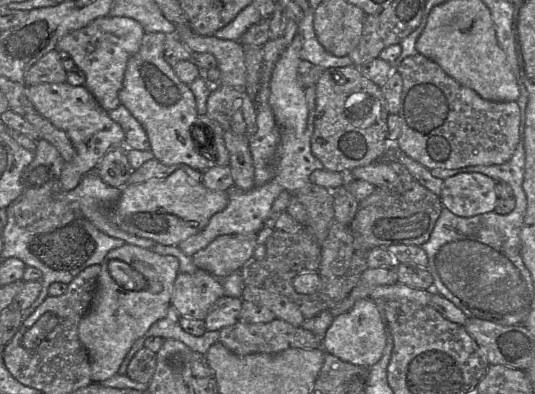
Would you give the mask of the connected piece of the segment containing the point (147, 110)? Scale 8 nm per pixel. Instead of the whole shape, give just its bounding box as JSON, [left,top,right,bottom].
[119,33,209,172]

